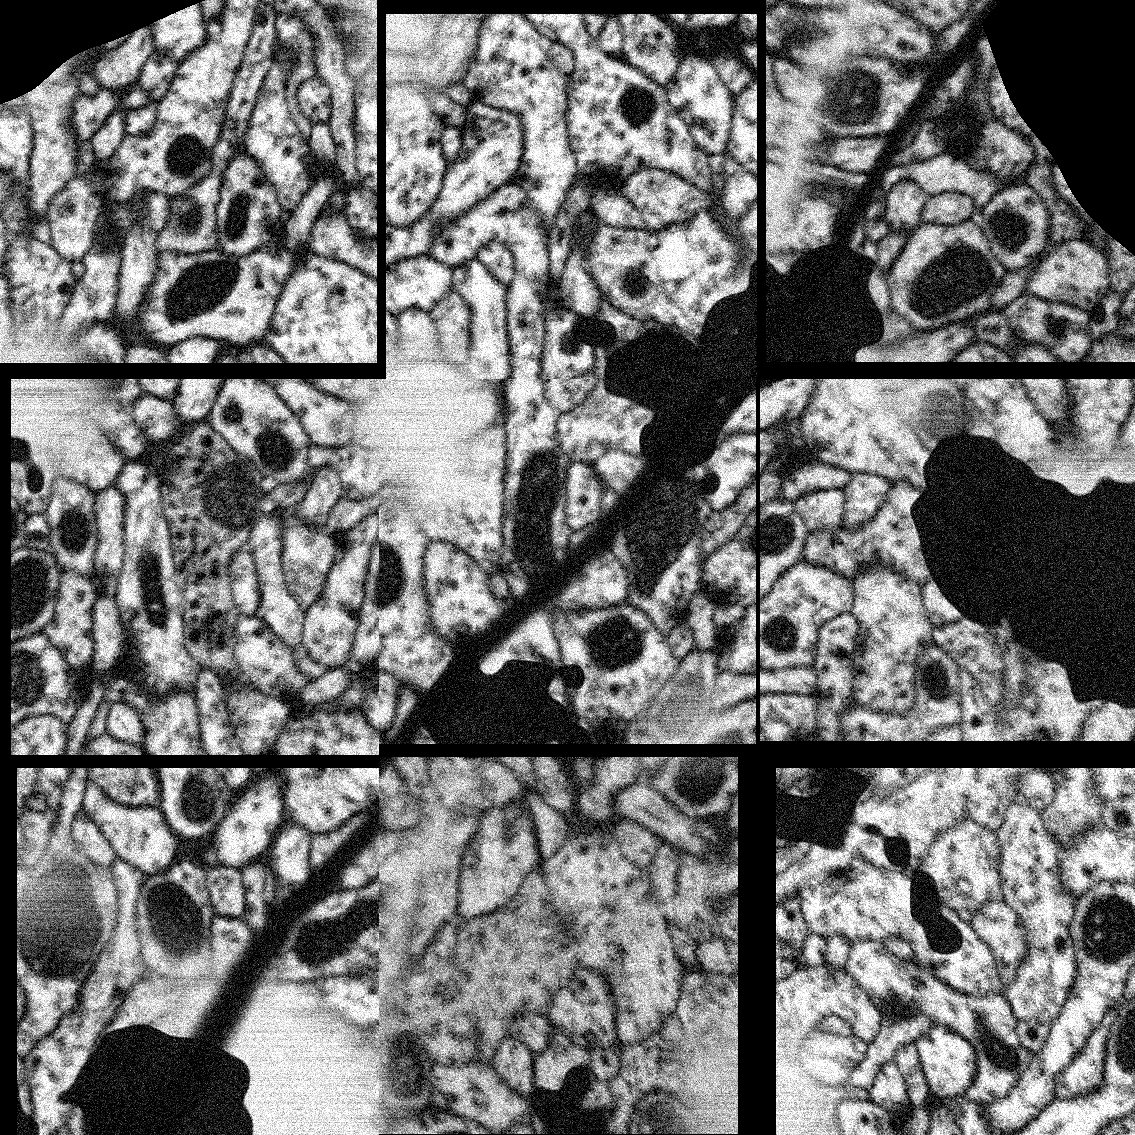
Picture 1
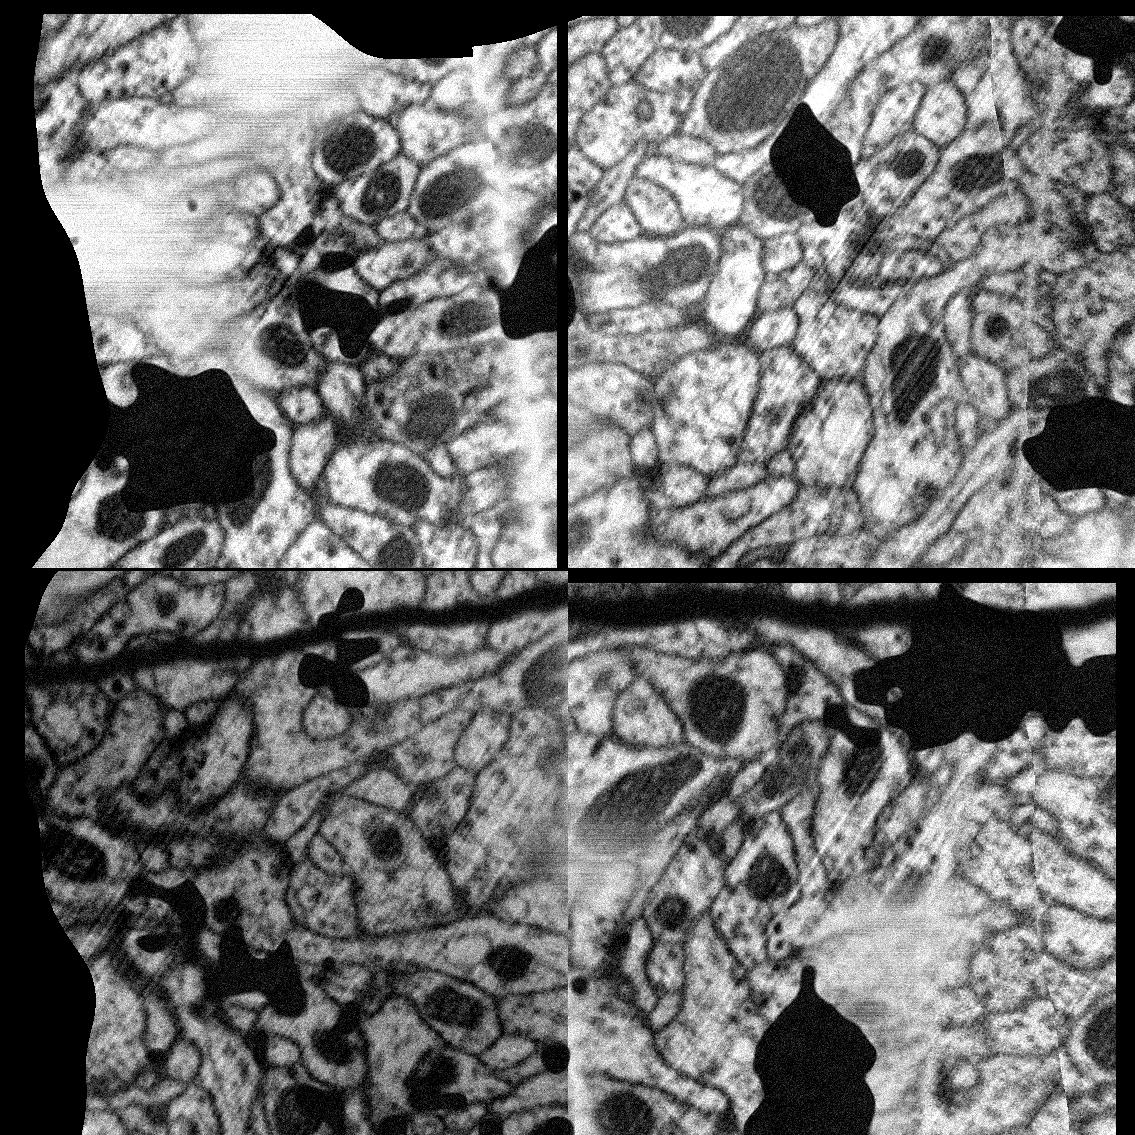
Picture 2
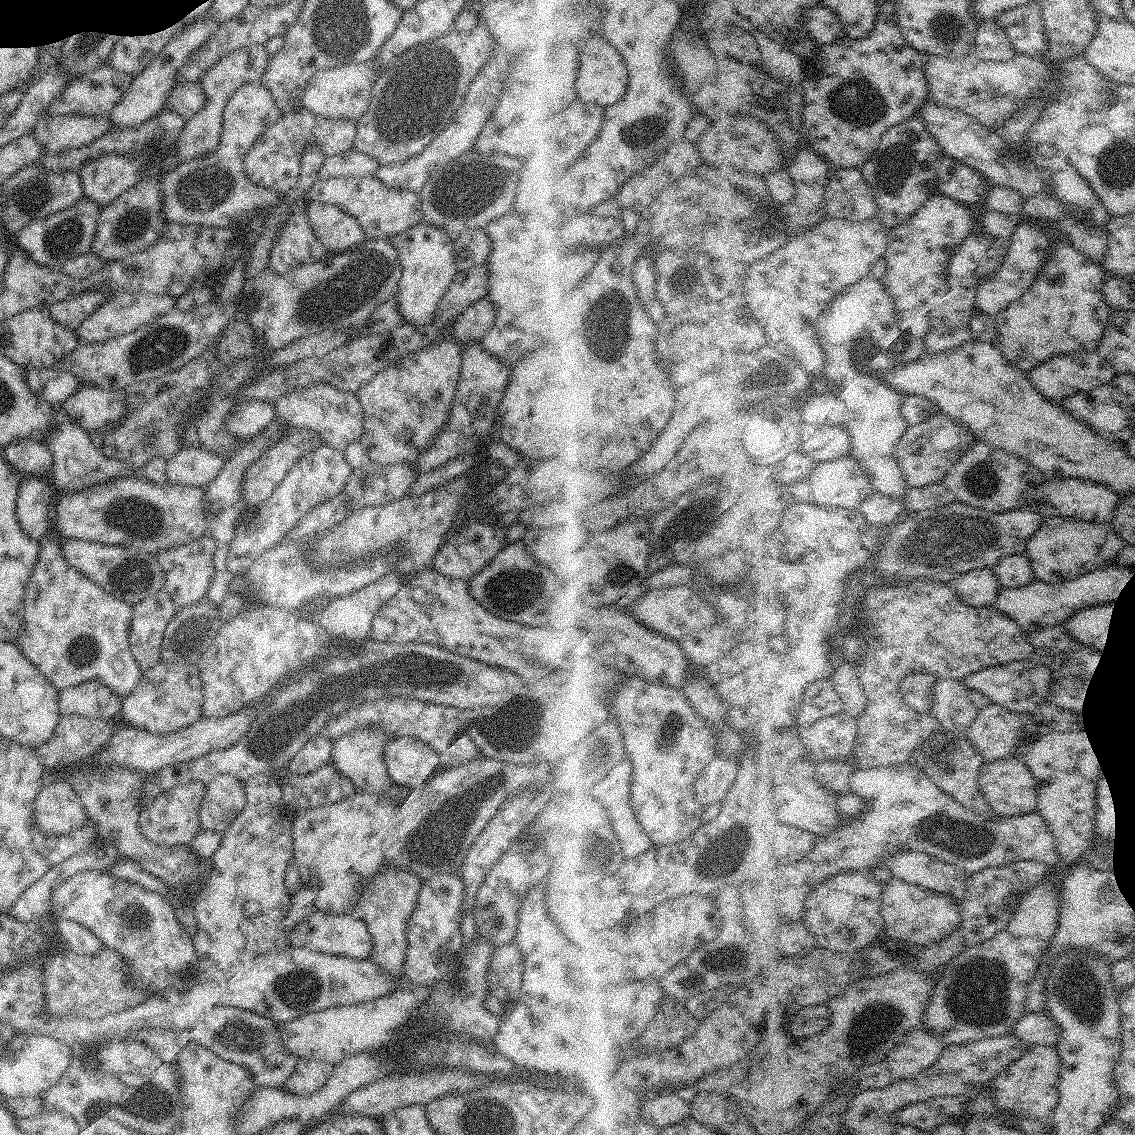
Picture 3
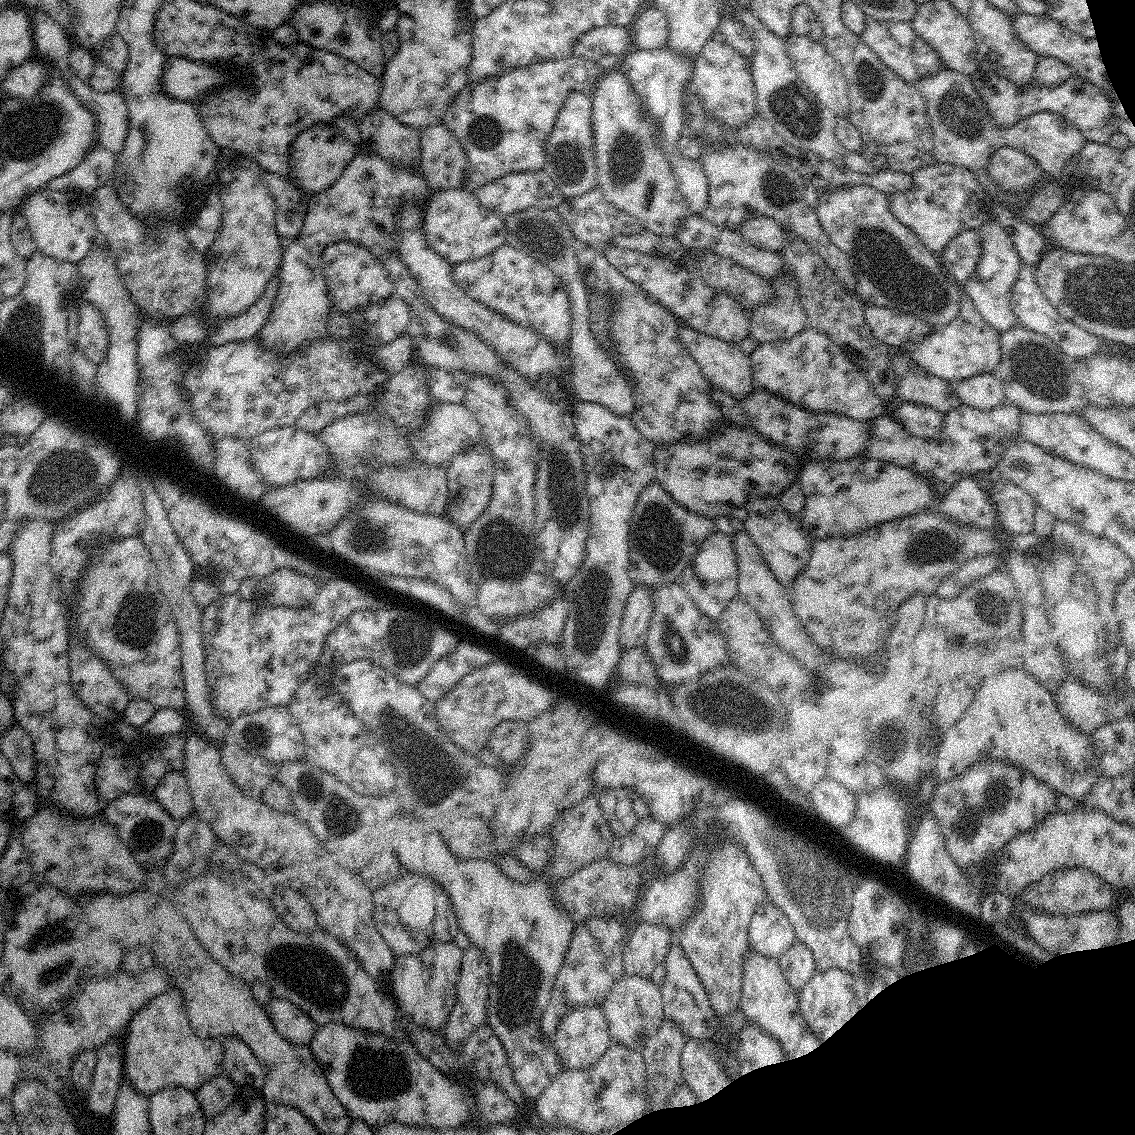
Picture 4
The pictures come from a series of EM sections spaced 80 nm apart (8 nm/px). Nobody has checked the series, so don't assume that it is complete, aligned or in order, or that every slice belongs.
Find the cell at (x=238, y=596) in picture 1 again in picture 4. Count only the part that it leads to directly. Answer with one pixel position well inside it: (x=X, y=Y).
(x=763, y=233)

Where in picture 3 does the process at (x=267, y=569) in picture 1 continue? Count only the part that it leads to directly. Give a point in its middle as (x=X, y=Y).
(x=196, y=466)

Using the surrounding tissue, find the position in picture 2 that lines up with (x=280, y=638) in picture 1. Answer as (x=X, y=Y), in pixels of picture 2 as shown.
(x=584, y=406)

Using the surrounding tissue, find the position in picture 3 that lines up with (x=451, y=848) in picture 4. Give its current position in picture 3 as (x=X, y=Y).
(x=799, y=863)

